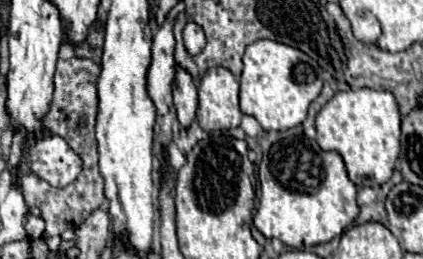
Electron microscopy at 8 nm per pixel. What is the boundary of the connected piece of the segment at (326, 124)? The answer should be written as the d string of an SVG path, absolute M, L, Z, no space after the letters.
M338 91L316 115L316 141L324 151L342 155L348 177L358 187L380 187L392 177L400 153L400 111L390 91Z

